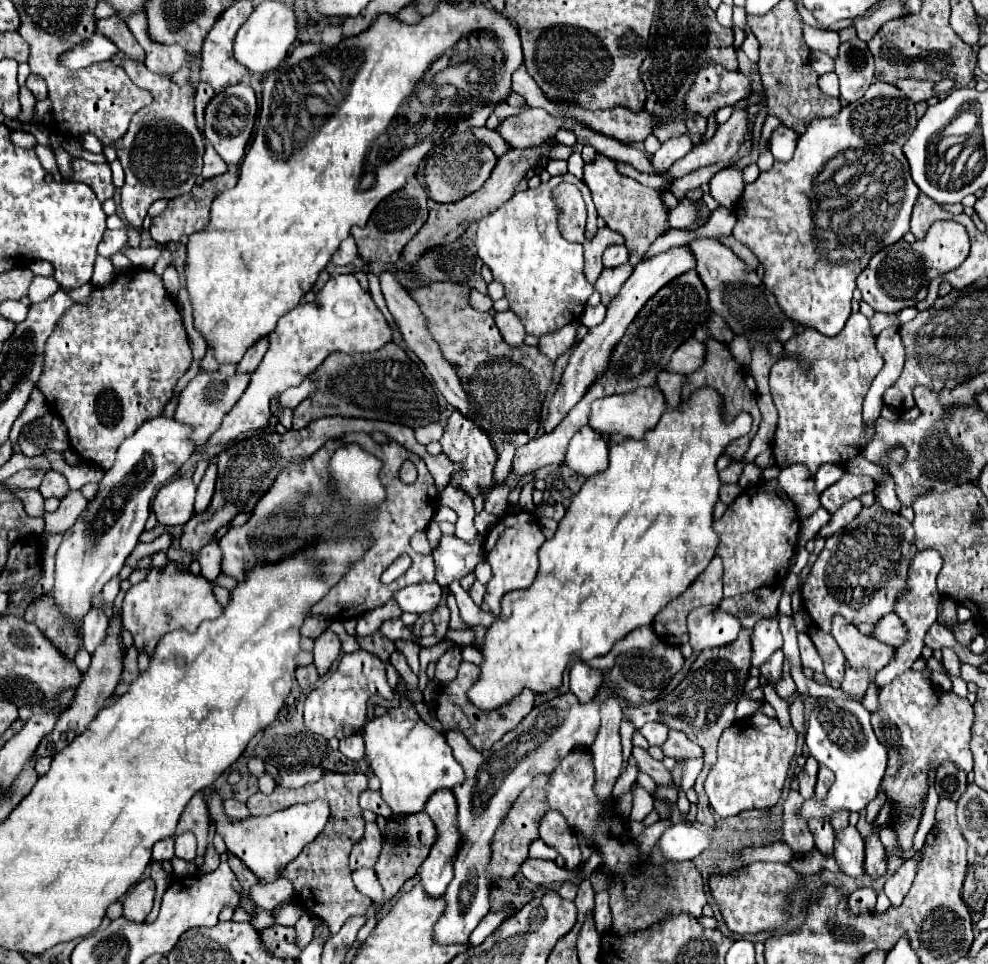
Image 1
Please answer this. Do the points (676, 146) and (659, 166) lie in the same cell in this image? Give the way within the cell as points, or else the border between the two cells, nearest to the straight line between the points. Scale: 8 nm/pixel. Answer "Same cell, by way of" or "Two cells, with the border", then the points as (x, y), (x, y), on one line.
Same cell, by way of (664, 152)

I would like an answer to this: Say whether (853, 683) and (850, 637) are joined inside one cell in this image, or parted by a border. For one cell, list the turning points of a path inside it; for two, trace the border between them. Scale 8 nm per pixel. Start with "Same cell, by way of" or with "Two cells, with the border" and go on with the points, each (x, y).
Two cells, with the border (851, 667), (853, 667), (854, 669), (868, 668), (868, 671), (872, 673), (873, 678)

